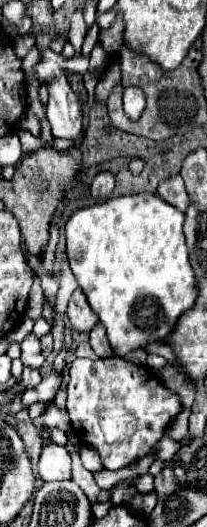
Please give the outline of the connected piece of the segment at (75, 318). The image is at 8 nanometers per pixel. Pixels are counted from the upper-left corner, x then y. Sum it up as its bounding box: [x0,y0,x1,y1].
[67,288,97,332]

